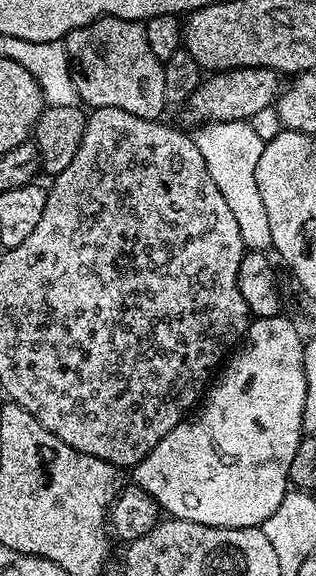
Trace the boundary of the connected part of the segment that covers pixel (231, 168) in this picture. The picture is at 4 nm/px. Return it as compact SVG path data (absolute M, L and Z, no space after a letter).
M243 120L208 122L197 127L195 131L194 139L198 150L202 150L202 158L206 158L206 170L210 170L214 186L222 190L222 198L226 198L226 206L230 206L238 222L238 231L242 234L245 249L268 252L272 248L270 218L266 218L266 205L262 203L262 194L258 194L256 181L258 158L262 158L264 141L251 125Z

